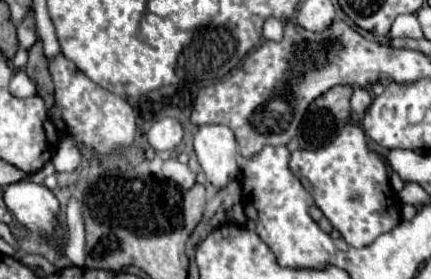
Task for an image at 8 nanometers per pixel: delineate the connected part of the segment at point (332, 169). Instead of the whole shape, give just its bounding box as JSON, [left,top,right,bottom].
[289,124,401,246]

